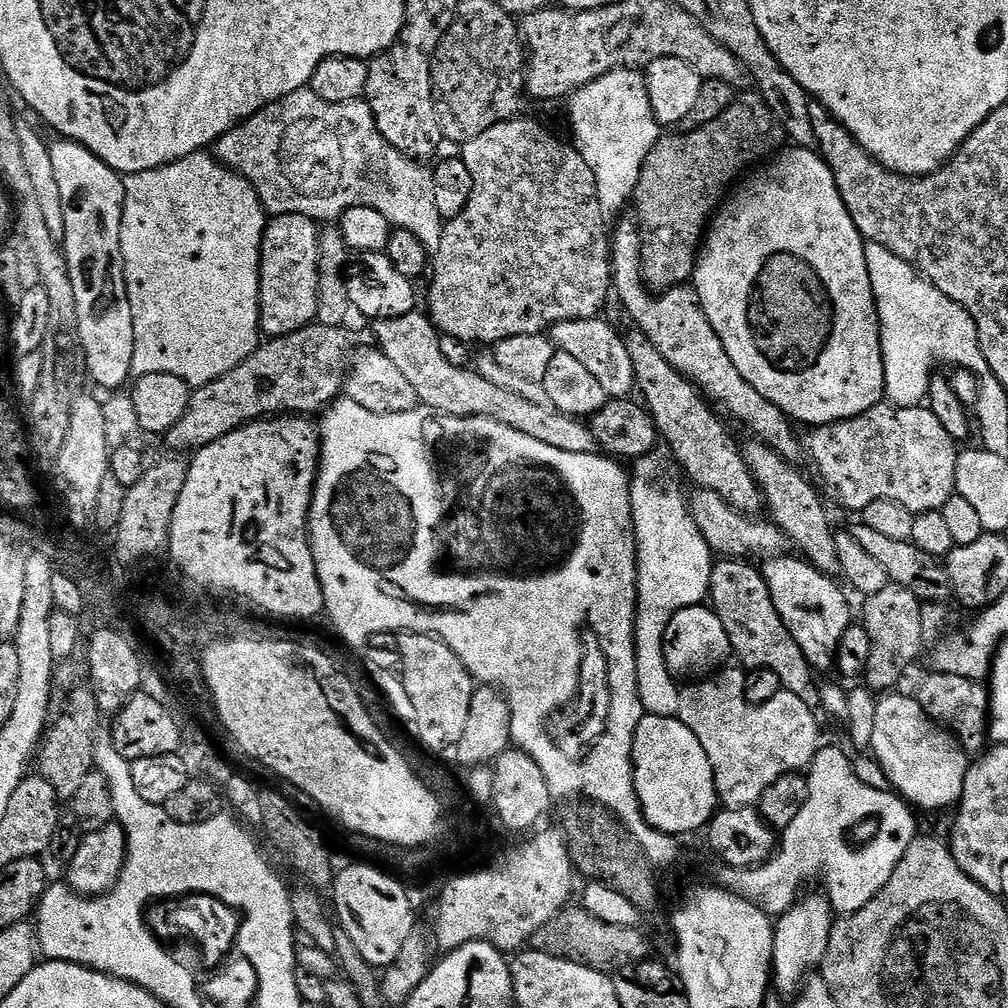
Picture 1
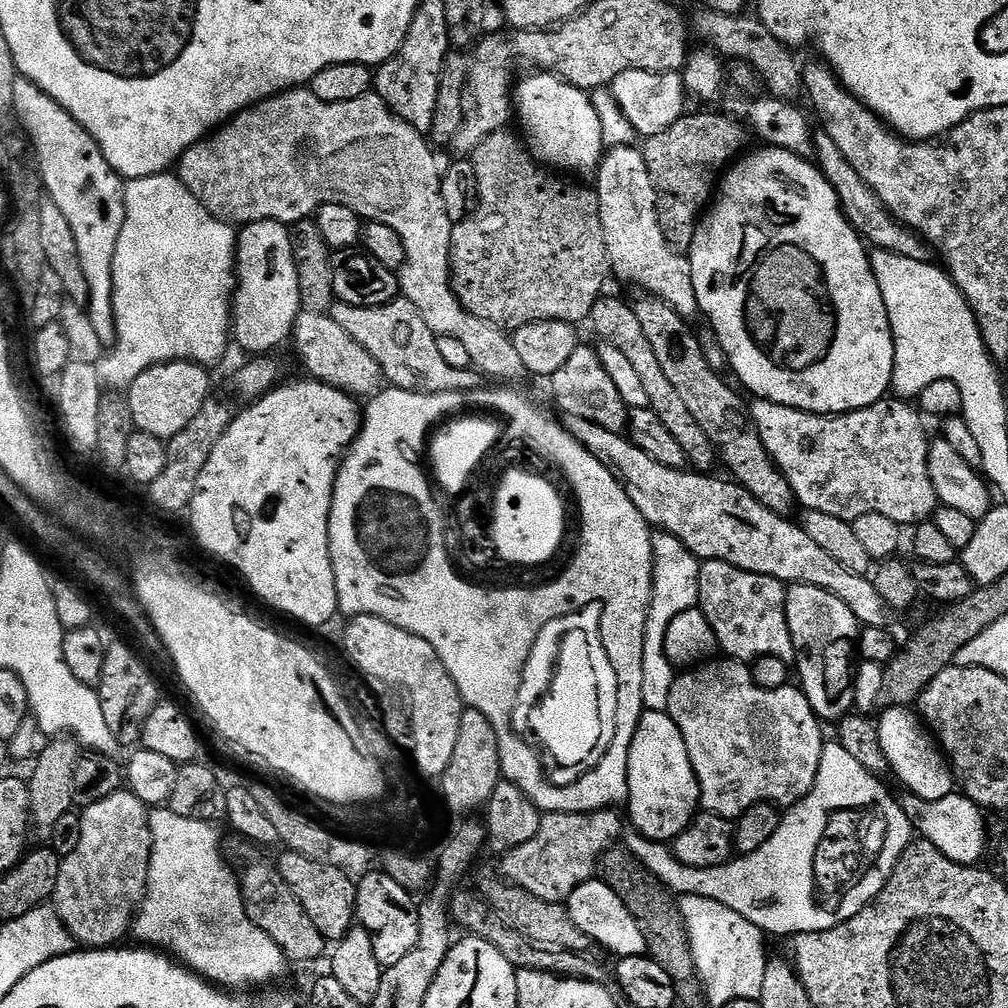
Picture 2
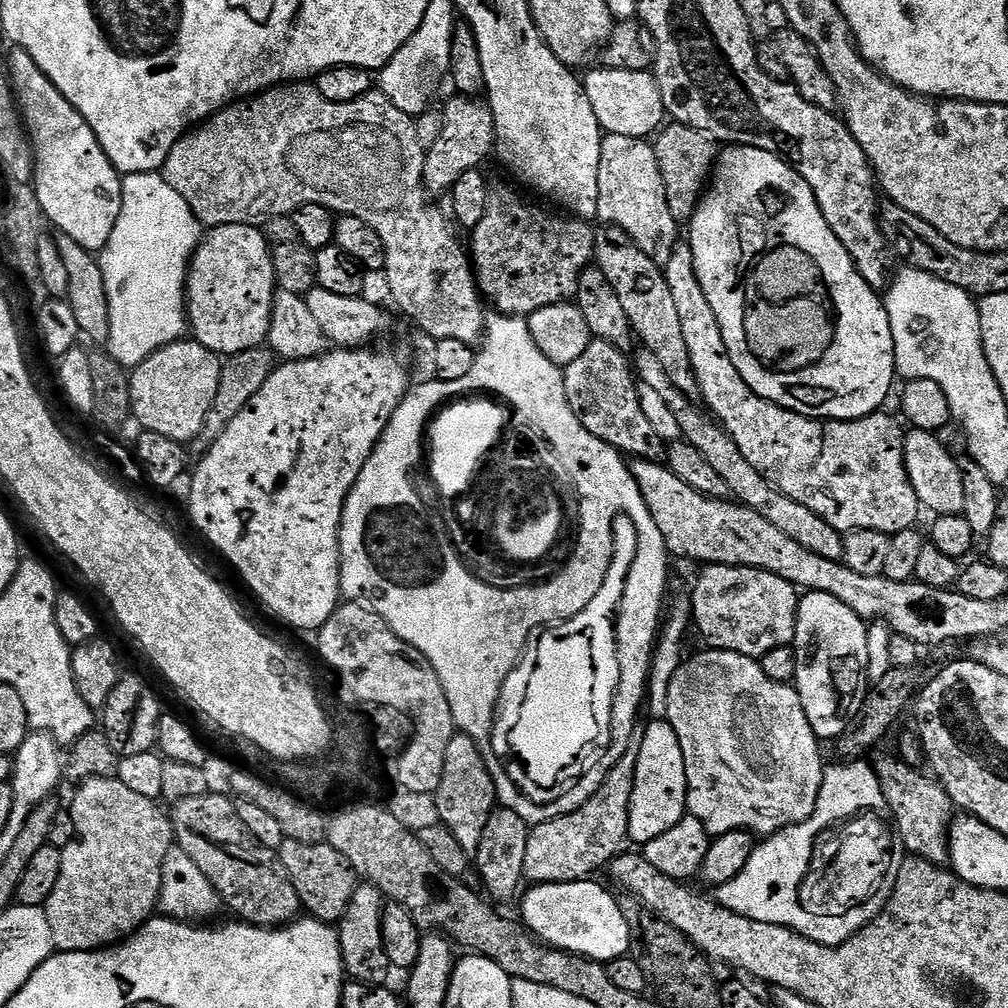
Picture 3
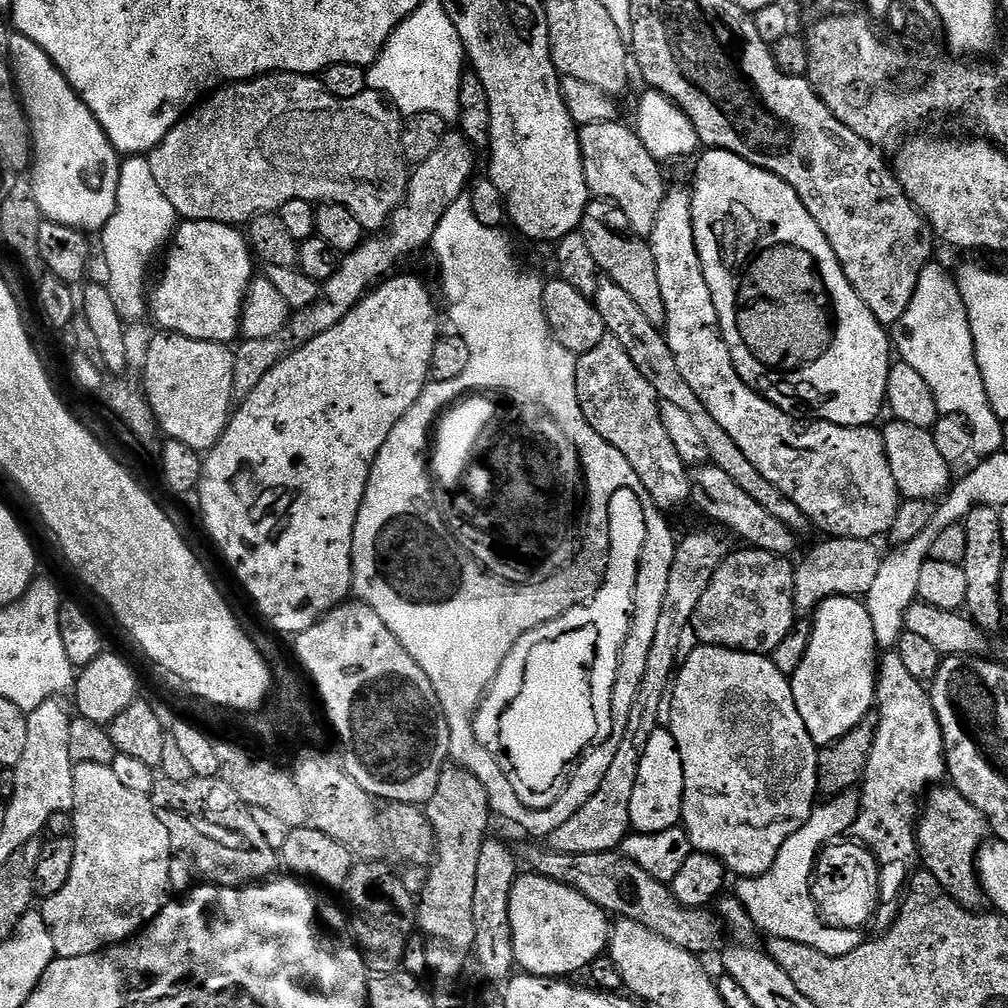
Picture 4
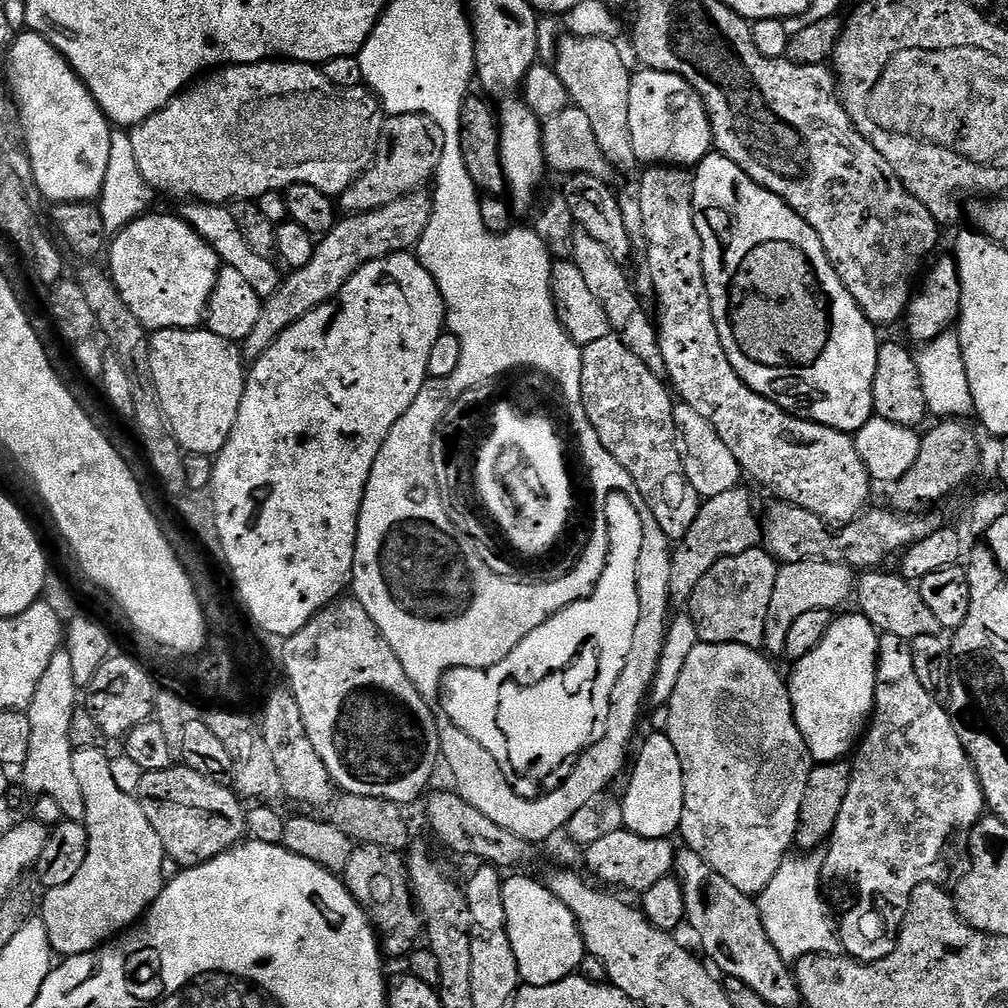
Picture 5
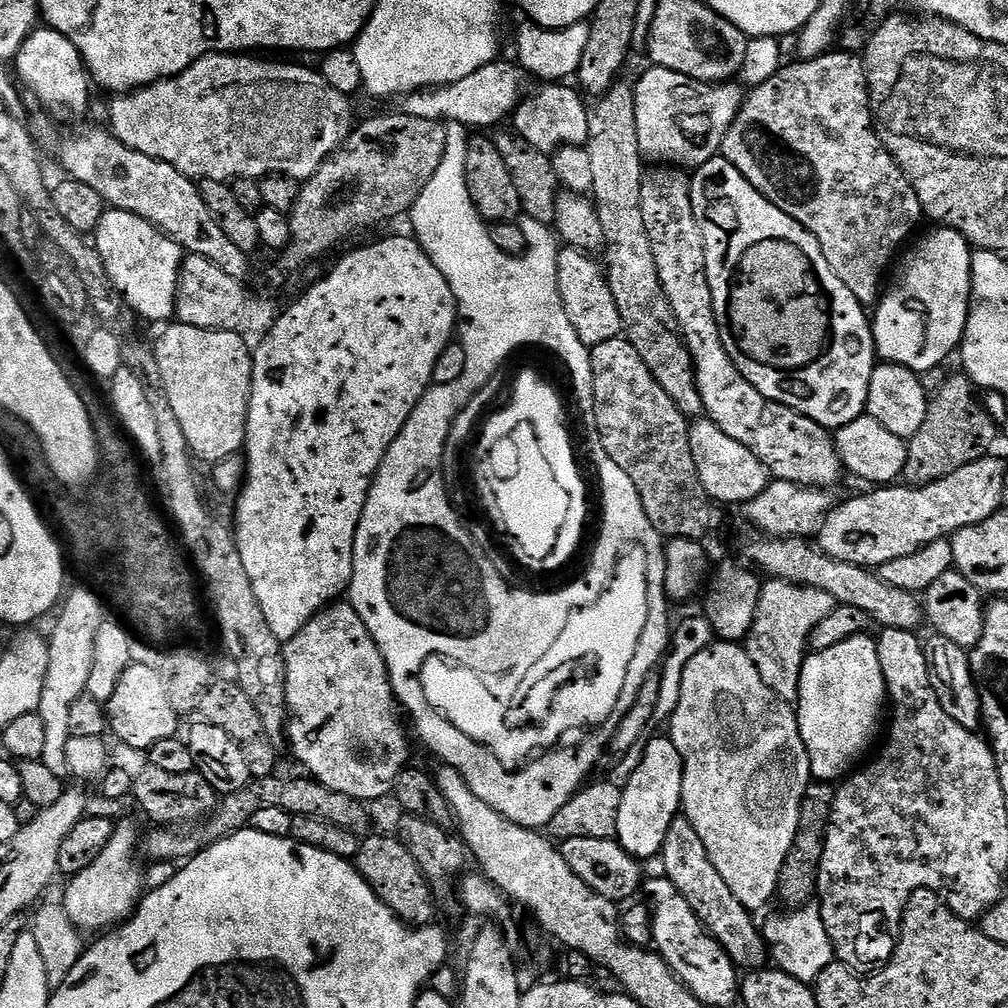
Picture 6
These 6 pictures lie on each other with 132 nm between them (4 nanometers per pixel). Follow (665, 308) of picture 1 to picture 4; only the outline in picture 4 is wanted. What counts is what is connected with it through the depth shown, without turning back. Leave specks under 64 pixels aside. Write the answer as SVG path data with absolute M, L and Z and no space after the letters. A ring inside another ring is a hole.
M603 120L579 129L586 182L593 197L616 204L626 214L634 230L648 238L654 230L658 206L662 206L666 191L664 172L660 169L663 167L661 161L656 160L646 146L642 146L642 138L636 135L635 127L628 125L627 128L620 123Z

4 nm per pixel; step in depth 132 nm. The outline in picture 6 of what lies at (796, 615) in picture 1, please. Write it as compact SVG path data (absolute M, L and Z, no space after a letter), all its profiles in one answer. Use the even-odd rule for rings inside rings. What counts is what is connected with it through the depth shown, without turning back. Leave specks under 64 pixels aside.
M871 635L855 636L846 642L838 642L838 646L830 646L830 650L805 656L795 710L802 742L806 742L806 750L810 754L813 781L836 782L847 777L857 767L856 759L867 750L868 744L875 742L880 732L880 707L883 704L885 707L886 689L882 666L878 662L876 641Z

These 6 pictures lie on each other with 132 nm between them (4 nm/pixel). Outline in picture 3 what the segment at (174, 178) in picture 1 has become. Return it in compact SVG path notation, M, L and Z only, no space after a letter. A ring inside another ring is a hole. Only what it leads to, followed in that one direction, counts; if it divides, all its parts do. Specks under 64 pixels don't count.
M139 172L122 180L122 210L114 222L110 242L98 254L100 269L106 278L106 298L110 298L110 338L108 355L126 369L138 367L162 346L185 339L189 331L186 289L188 266L202 239L200 219L190 210L186 198L166 182L160 172Z

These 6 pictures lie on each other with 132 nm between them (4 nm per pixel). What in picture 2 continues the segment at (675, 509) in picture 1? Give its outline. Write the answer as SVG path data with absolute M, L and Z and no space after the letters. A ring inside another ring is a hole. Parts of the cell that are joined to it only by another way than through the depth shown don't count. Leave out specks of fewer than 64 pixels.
M657 531L652 538L652 601L650 602L650 610L646 618L646 658L642 662L643 681L642 681L642 702L645 709L649 712L667 712L670 706L670 686L677 678L677 669L666 658L666 650L664 643L666 642L666 630L670 626L670 622L674 622L674 618L678 618L678 614L682 614L686 610L697 607L699 605L699 570L701 561L696 559L694 554L690 554L690 550L686 550L686 546L682 546L682 542L678 542L678 538L674 538L668 532Z

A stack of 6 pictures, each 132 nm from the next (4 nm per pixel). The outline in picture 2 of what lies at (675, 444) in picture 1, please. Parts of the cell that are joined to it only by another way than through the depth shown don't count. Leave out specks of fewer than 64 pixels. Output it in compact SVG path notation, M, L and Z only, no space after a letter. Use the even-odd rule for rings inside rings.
M605 294L594 306L590 317L591 324L593 330L601 336L599 339L603 343L618 346L622 355L625 358L630 358L646 394L650 394L648 407L654 414L658 414L662 426L666 426L666 430L670 430L670 434L678 442L678 446L682 446L682 450L686 450L689 465L697 472L711 473L713 471L712 463L715 465L718 460L712 443L706 438L706 434L702 434L702 426L698 426L698 422L694 420L694 414L690 414L690 410L686 410L682 398L678 398L678 390L674 390L674 386L670 386L670 381L666 379L666 374L662 374L662 366L658 366L658 358L654 355L654 350L650 350L650 342L647 341L641 324L638 323L635 307L631 303L627 304L626 301L619 300L616 296Z

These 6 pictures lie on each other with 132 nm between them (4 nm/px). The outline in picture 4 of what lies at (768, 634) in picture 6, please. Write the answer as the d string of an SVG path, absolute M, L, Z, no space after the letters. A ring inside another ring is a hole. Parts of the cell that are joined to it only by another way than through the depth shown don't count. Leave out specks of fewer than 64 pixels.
M845 536L824 538L817 548L812 548L805 554L801 564L795 565L792 592L795 607L801 613L808 614L823 600L829 600L832 596L867 597L874 577L878 575L878 566L882 559L882 552L876 546L871 540Z

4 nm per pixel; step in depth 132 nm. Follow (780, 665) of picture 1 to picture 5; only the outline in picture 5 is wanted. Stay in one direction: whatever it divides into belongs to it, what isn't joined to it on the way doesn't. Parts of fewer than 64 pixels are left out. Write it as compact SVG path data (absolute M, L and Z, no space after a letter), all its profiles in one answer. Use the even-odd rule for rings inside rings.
M763 547L751 548L715 563L698 582L688 603L696 638L704 644L736 644L761 649L779 565Z

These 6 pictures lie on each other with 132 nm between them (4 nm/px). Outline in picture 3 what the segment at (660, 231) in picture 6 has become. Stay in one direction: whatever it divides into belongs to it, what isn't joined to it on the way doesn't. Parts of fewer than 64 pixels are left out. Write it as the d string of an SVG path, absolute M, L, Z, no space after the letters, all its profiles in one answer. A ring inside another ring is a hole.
M686 242L677 243L670 254L670 258L663 264L662 269L666 282L670 286L670 295L674 298L676 309L678 309L678 318L682 321L682 334L686 338L686 350L690 350L690 366L694 366L696 384L700 387L700 396L706 405L707 411L719 423L724 425L724 429L728 431L730 438L734 438L734 442L738 442L738 450L742 454L742 458L746 458L746 462L750 462L750 466L754 466L754 470L758 470L758 474L762 474L771 484L775 484L778 490L782 490L782 494L786 494L794 502L802 502L802 506L806 506L806 510L814 510L814 514L818 518L830 522L830 526L834 526L834 530L838 530L842 534L853 532L859 528L891 534L913 527L917 523L915 520L922 515L922 509L918 494L914 494L914 486L906 474L906 462L904 461L904 437L906 432L905 429L902 430L896 425L895 418L887 416L887 411L881 410L871 412L869 416L863 416L861 420L826 420L821 422L819 420L810 420L807 416L791 412L777 404L771 404L758 394L754 394L754 390L750 390L750 386L746 386L746 382L742 382L738 370L734 370L734 362L730 362L730 354L726 350L726 342L722 342L722 330L718 330L718 318L714 318L714 309L710 307L710 302L706 302L706 294L702 294L702 286L698 286L698 274L694 274L694 254L689 244Z

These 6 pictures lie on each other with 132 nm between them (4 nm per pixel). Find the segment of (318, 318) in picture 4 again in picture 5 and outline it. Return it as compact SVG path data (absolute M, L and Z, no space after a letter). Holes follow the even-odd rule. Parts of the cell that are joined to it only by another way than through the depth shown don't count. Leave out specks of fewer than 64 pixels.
M421 190L411 192L400 200L390 202L390 206L382 206L373 212L358 212L337 219L335 227L317 243L314 258L310 258L306 266L289 271L276 293L263 301L258 326L254 326L254 330L250 330L242 342L245 361L255 362L291 324L306 318L310 310L322 306L327 300L334 299L362 266L395 252L415 249L426 226L430 226L431 213L432 197L427 191Z

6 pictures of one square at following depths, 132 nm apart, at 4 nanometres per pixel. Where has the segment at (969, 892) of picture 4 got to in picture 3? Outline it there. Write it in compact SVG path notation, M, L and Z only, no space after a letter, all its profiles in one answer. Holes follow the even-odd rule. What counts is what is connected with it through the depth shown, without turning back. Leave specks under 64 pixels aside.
M877 751L870 763L878 782L882 786L884 800L892 812L896 826L896 835L903 851L909 857L925 860L941 866L949 863L948 835L944 819L951 817L954 805L940 781L933 778L927 771L919 772L919 767L904 763L899 755L891 756L888 752Z

